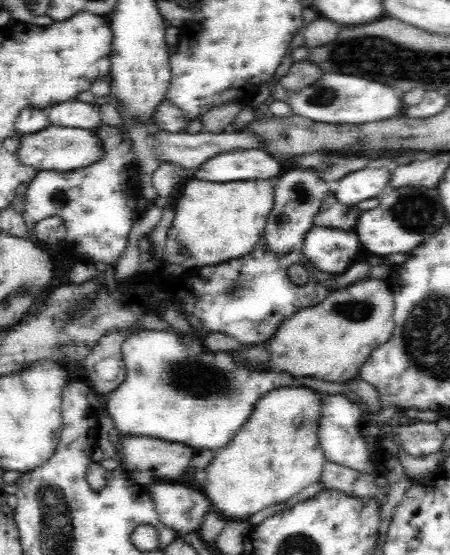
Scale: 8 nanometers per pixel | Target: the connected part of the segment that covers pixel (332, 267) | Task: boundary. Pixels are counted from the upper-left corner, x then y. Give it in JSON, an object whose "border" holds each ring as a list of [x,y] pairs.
{"border":[[[313,226],[304,238],[301,253],[314,268],[328,275],[341,275],[362,252],[354,231]]]}

